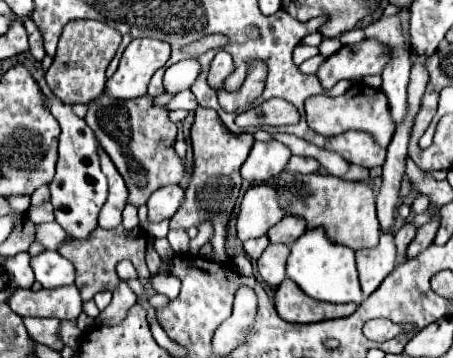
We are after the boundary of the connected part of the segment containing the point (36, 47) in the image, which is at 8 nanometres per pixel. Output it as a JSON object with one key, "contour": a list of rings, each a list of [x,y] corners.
{"contour":[[[27,17],[27,19],[23,21],[23,25],[25,25],[27,35],[29,35],[29,51],[31,51],[31,55],[33,55],[37,61],[41,61],[41,59],[45,57],[45,49],[43,49],[43,37],[41,37],[41,31],[37,29],[37,25],[33,25],[31,17]]]}

